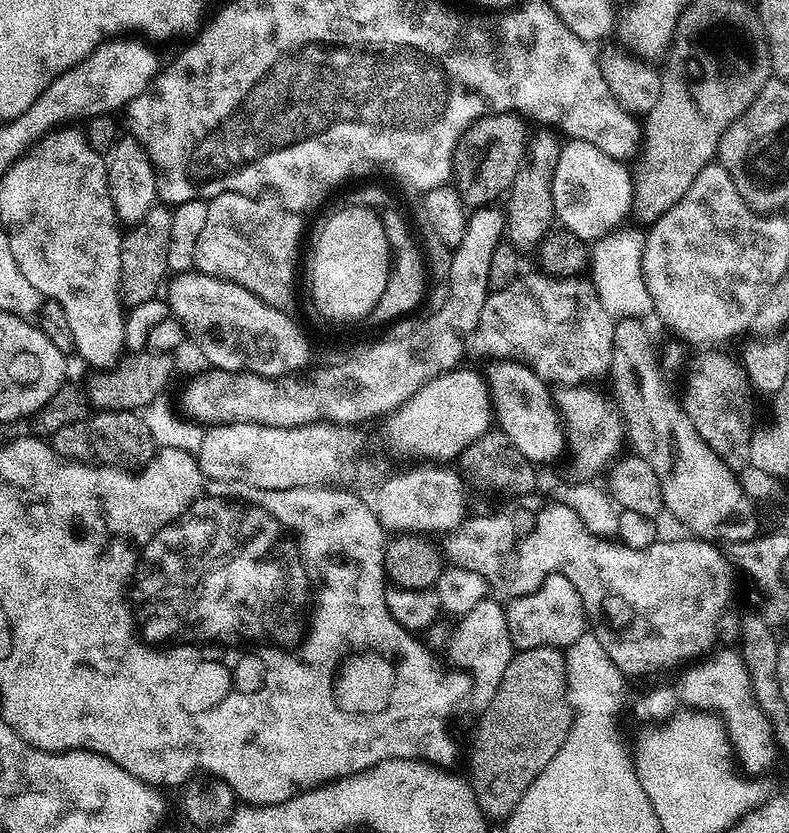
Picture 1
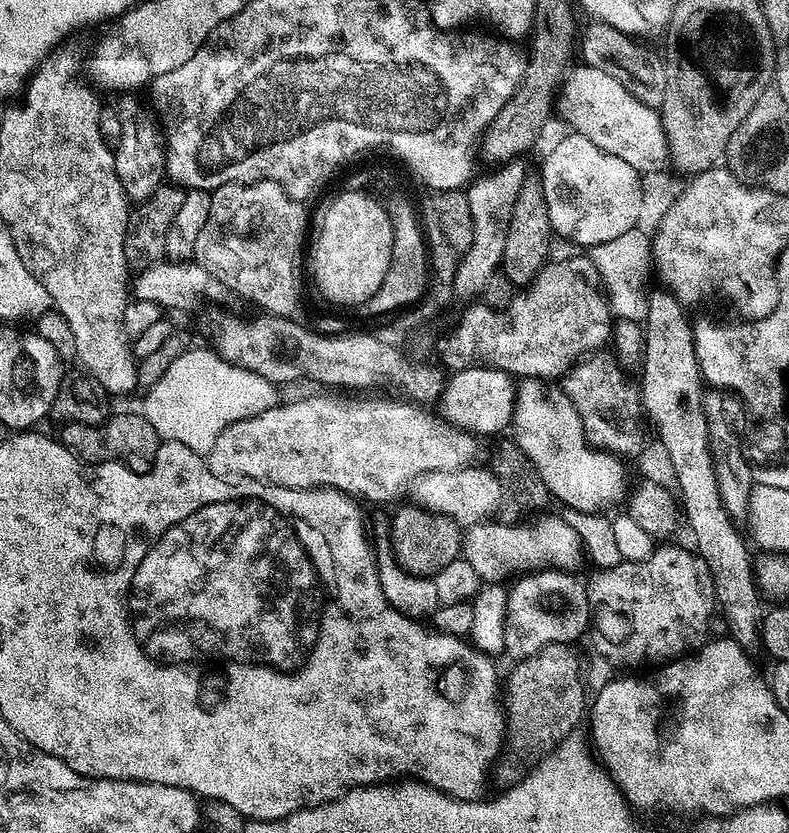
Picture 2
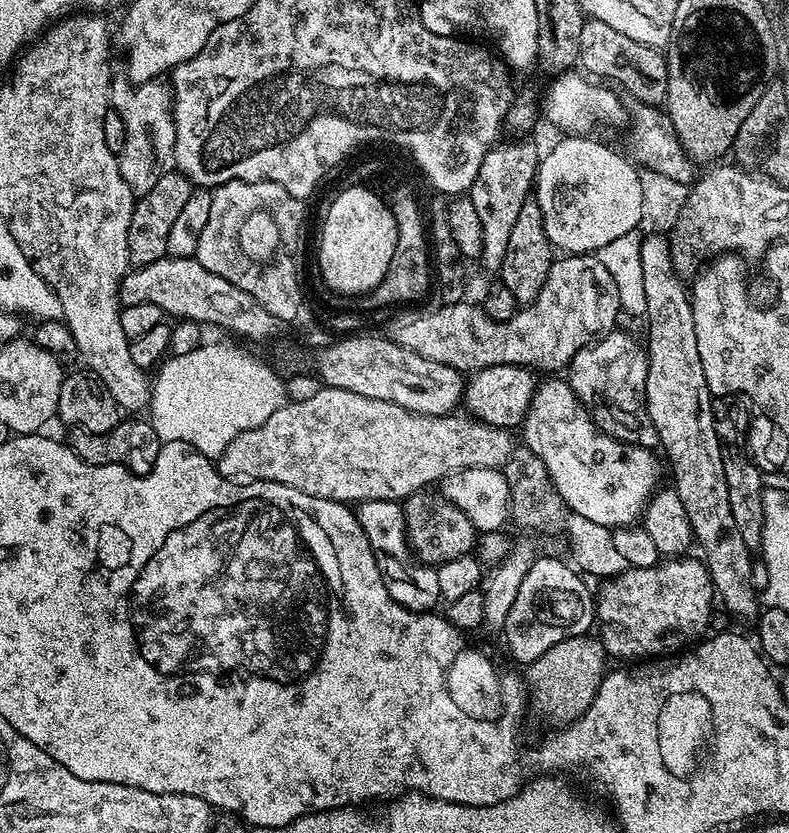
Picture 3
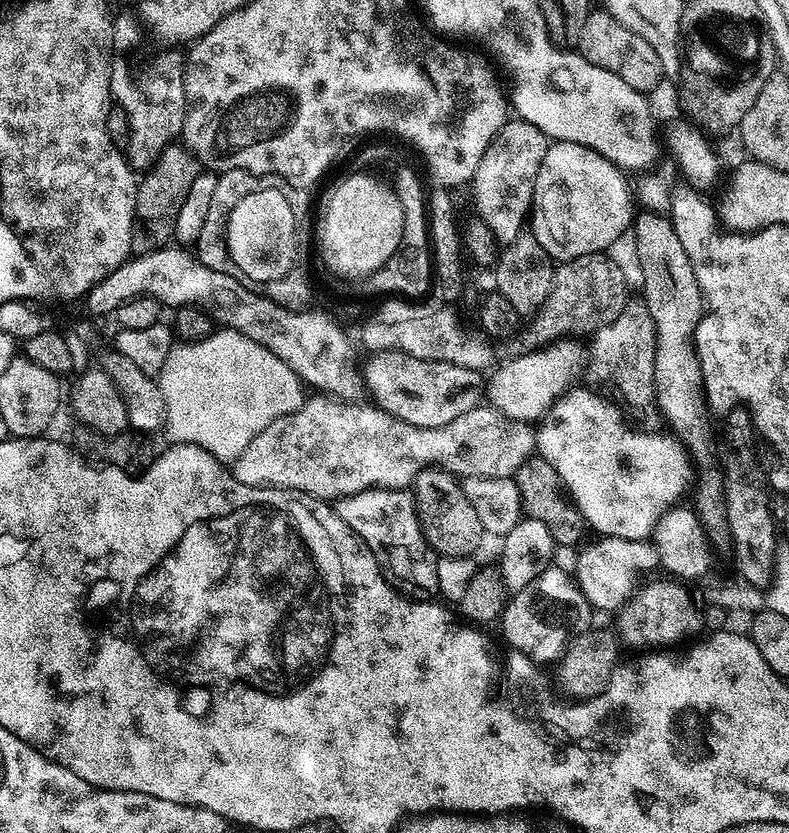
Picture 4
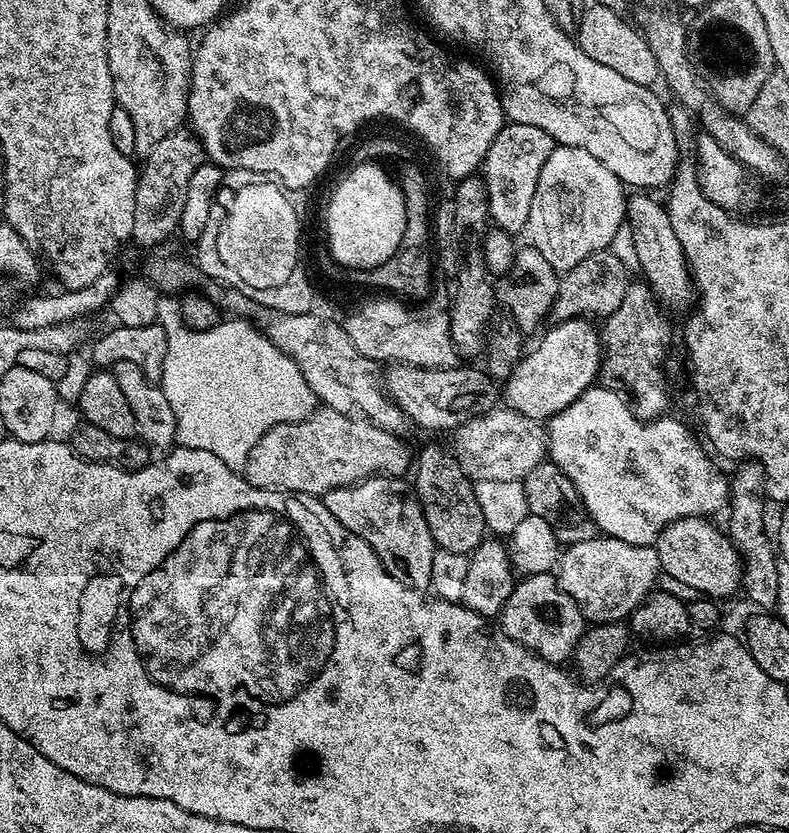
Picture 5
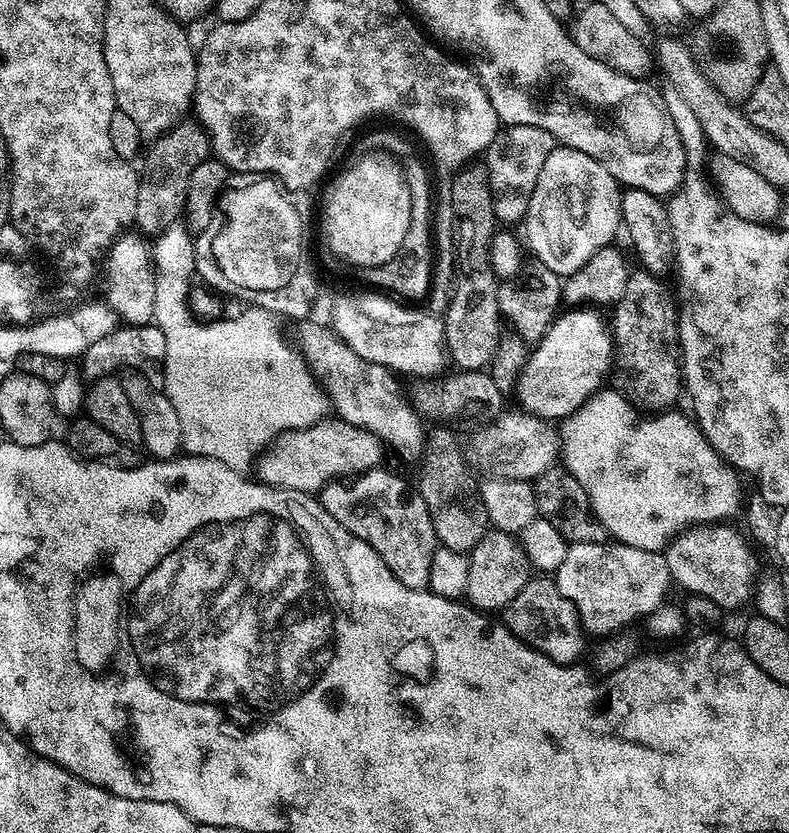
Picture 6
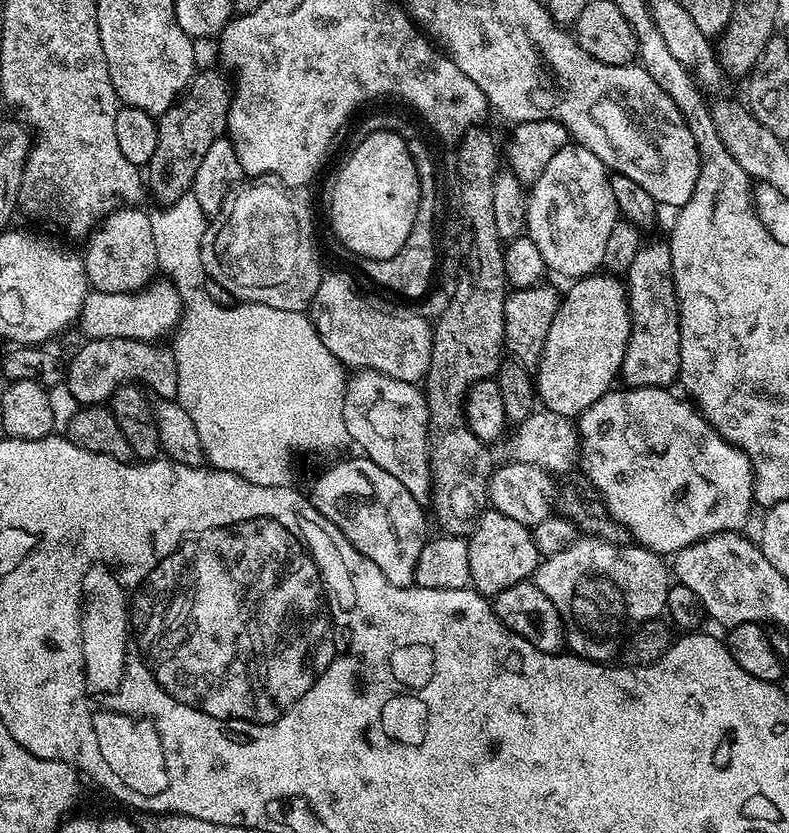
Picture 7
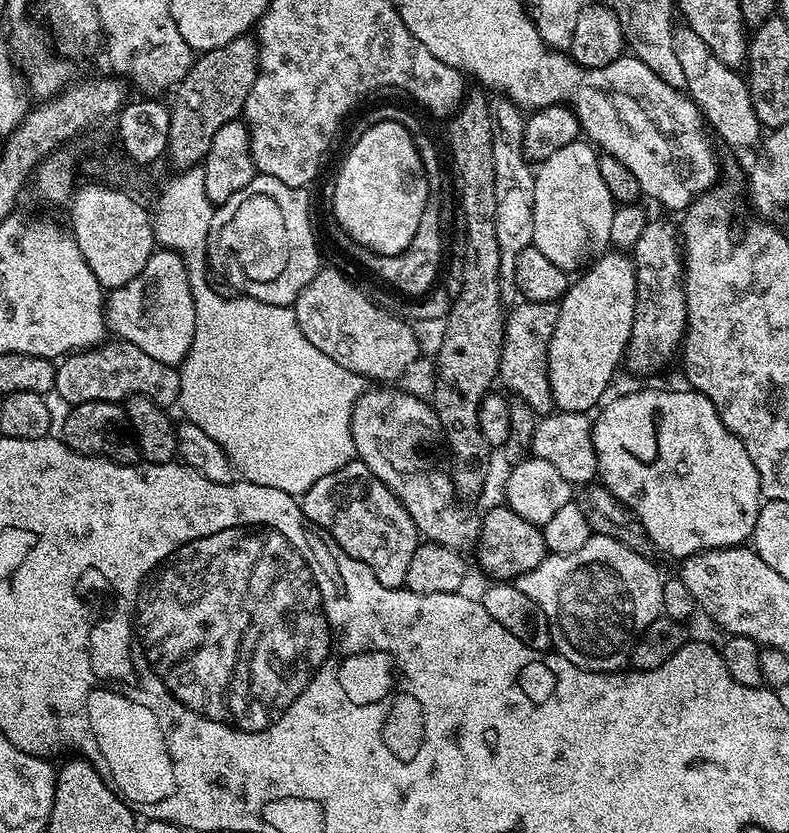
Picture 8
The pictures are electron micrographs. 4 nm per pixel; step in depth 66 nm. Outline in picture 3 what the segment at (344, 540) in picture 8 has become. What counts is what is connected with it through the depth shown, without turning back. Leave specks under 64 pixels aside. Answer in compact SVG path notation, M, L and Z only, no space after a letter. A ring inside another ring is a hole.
M365 500L355 509L355 514L374 550L374 558L390 598L411 612L432 612L435 604L441 603L438 574L433 565L421 564L408 546L403 503L394 500Z

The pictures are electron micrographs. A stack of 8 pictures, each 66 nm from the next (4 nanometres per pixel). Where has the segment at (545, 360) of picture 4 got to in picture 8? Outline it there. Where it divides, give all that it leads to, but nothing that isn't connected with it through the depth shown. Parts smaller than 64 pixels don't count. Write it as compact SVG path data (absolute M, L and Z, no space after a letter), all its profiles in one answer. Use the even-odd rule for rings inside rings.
M608 250L604 255L596 257L575 279L569 283L566 293L559 301L560 317L548 347L548 381L552 391L552 403L559 411L588 414L605 399L604 391L607 390L616 367L619 364L621 367L628 351L628 340L632 337L634 326L636 271L631 255L620 250Z

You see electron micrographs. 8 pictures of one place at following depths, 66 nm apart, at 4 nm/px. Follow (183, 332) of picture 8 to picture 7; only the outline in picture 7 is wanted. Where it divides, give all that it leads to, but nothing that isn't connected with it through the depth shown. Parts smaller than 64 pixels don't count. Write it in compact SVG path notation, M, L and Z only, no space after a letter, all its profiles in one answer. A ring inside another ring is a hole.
M156 278L138 292L106 294L95 290L89 291L80 311L78 329L80 328L81 337L90 340L130 338L160 342L163 341L163 336L171 337L180 327L180 318L183 314L184 303L180 301L178 290L171 280Z

